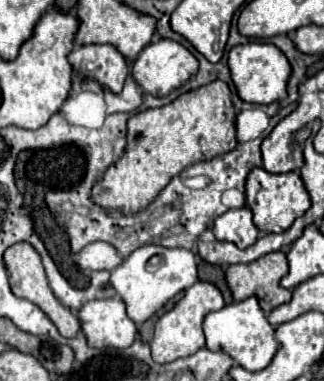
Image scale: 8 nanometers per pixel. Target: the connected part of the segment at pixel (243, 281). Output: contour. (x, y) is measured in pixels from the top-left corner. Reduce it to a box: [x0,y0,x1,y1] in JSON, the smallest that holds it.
[226,251,292,311]

